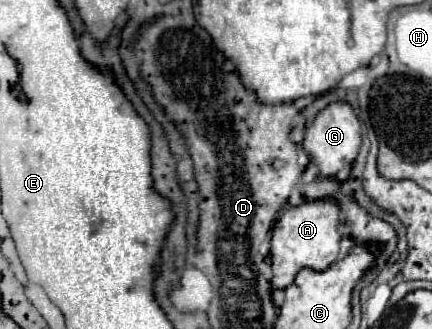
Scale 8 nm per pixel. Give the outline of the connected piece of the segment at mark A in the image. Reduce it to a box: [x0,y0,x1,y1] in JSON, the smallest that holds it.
[271,201,341,291]

